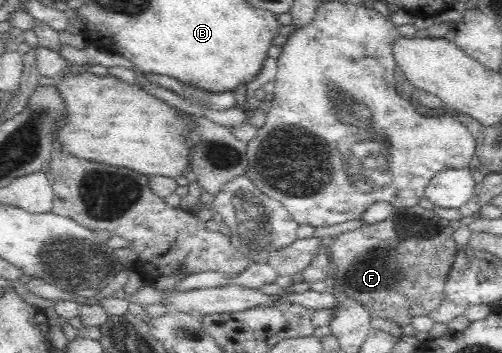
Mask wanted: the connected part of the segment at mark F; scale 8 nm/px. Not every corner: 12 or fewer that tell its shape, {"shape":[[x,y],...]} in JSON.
{"shape":[[419,205],[340,233],[330,281],[403,327],[441,304],[459,246]]}

